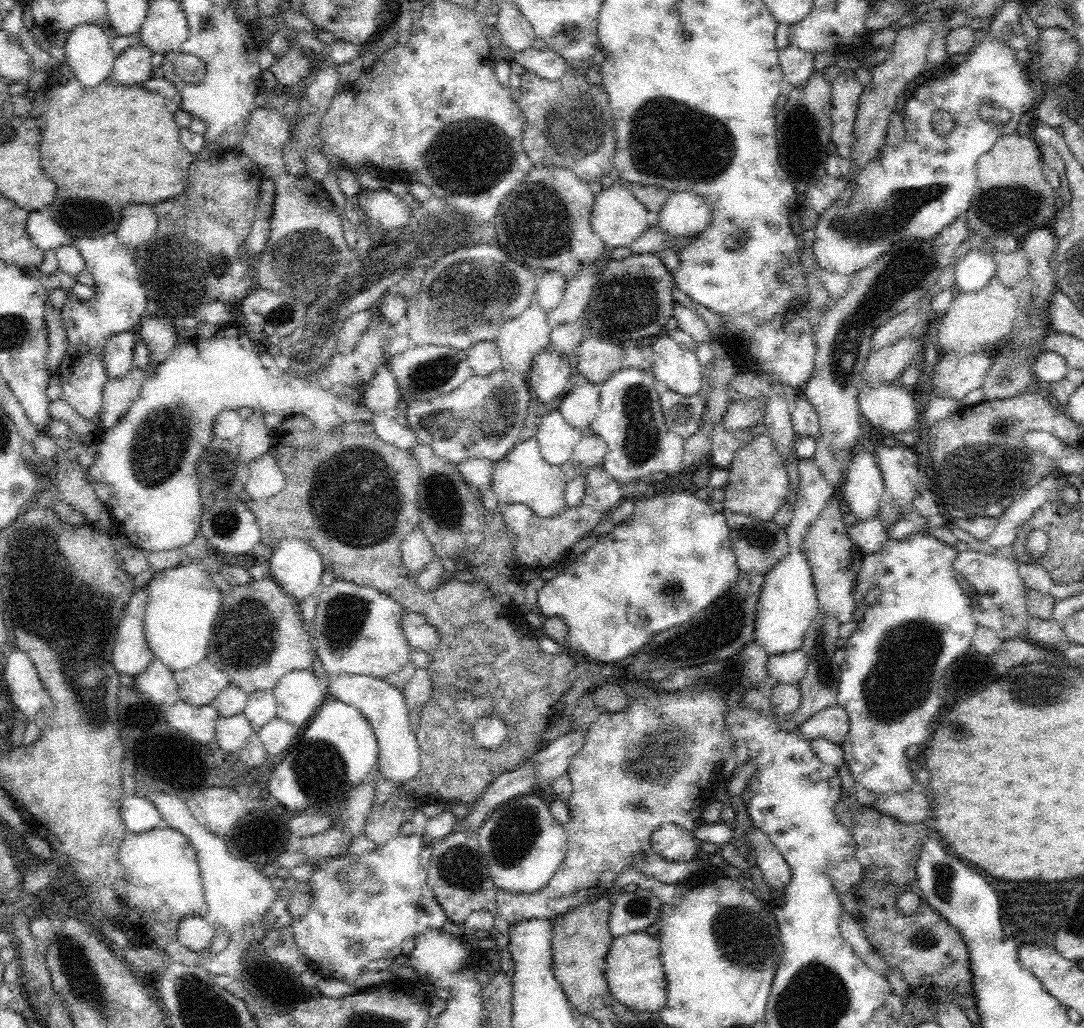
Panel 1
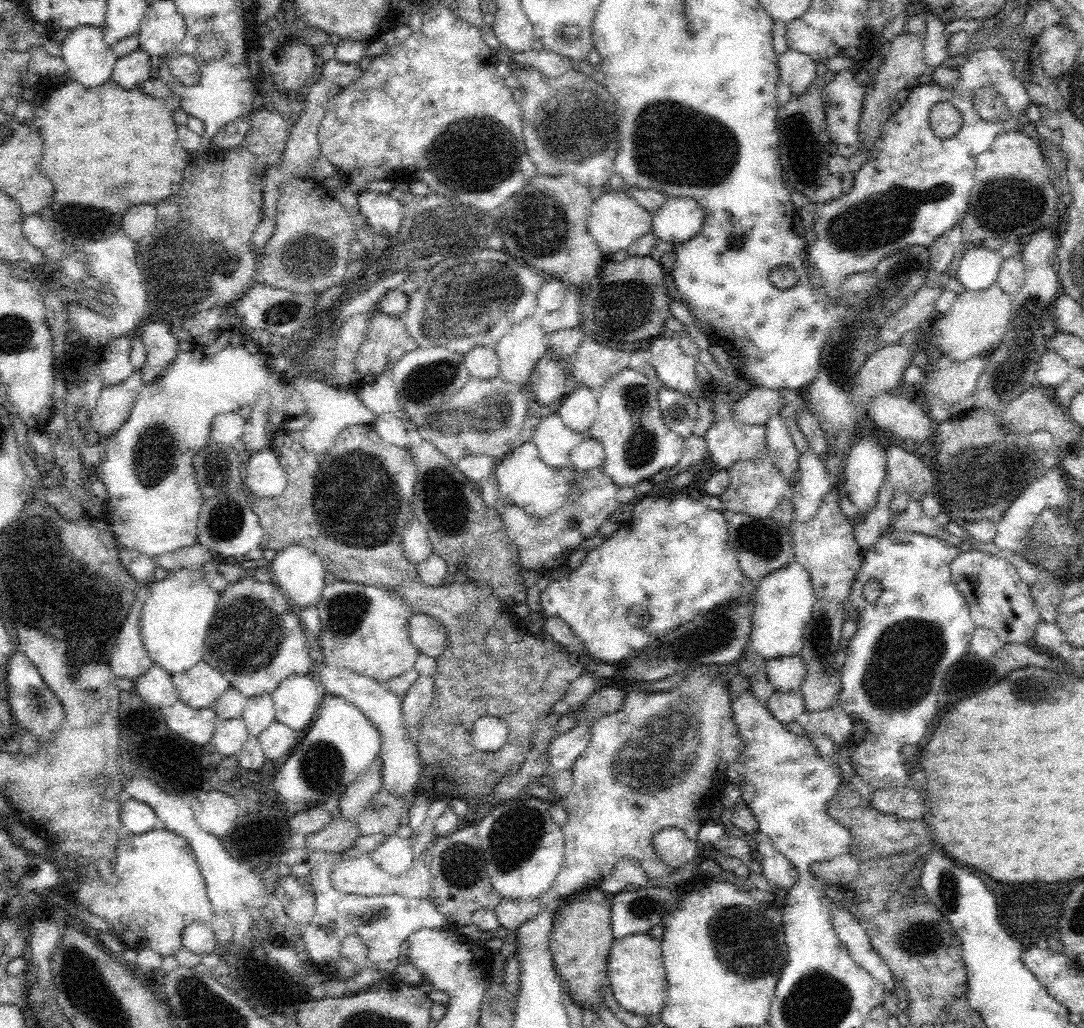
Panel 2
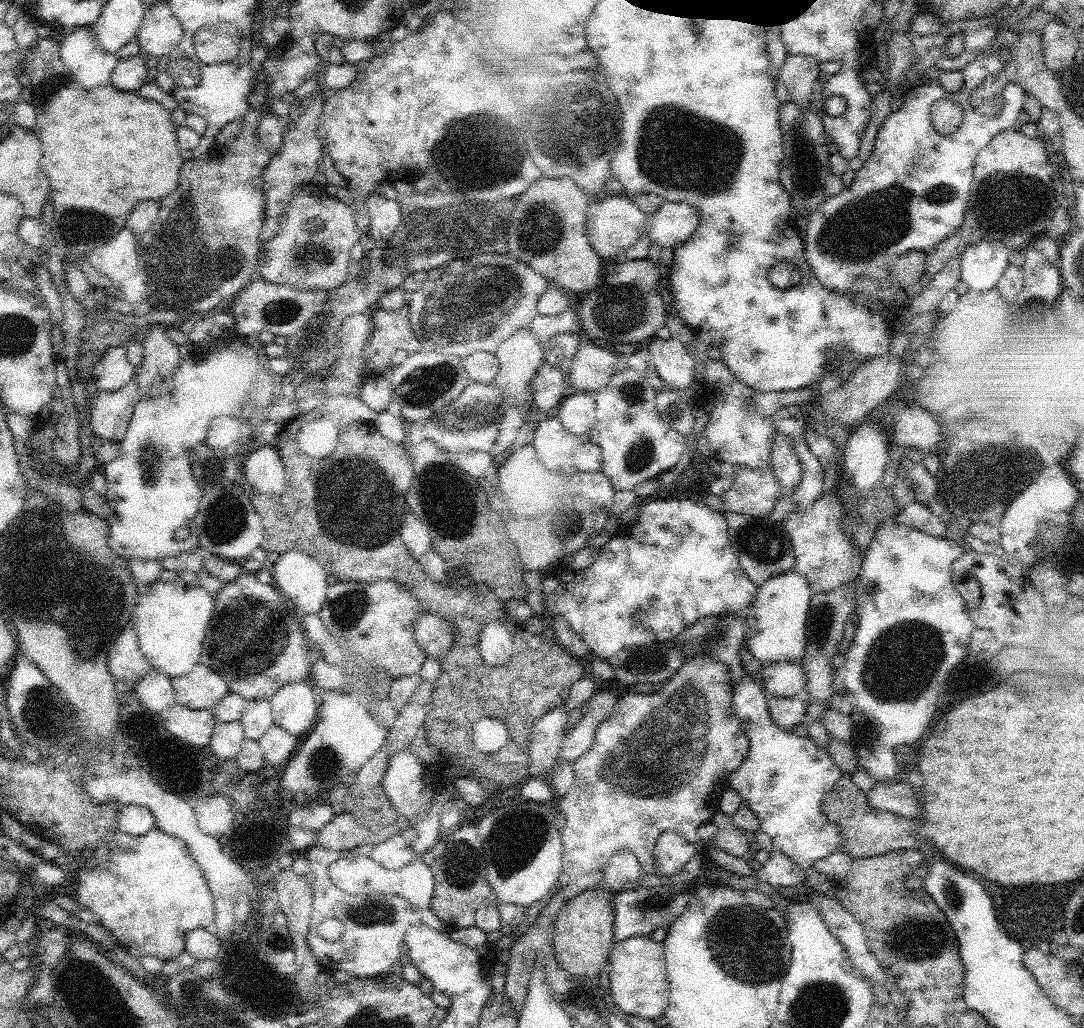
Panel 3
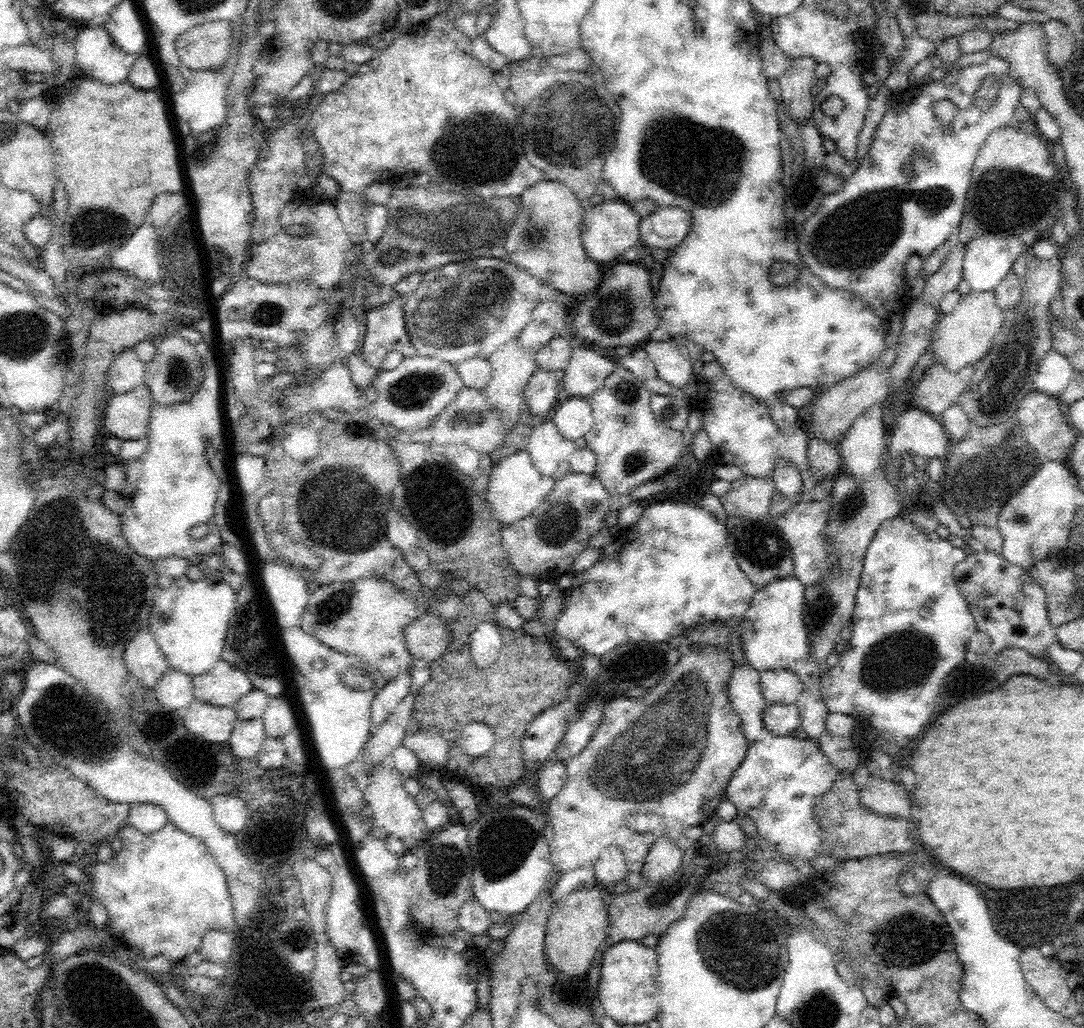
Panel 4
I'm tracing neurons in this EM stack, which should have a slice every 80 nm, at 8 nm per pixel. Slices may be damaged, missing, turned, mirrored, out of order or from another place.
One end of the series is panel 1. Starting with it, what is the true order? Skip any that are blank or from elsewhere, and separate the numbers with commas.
1, 2, 3, 4

